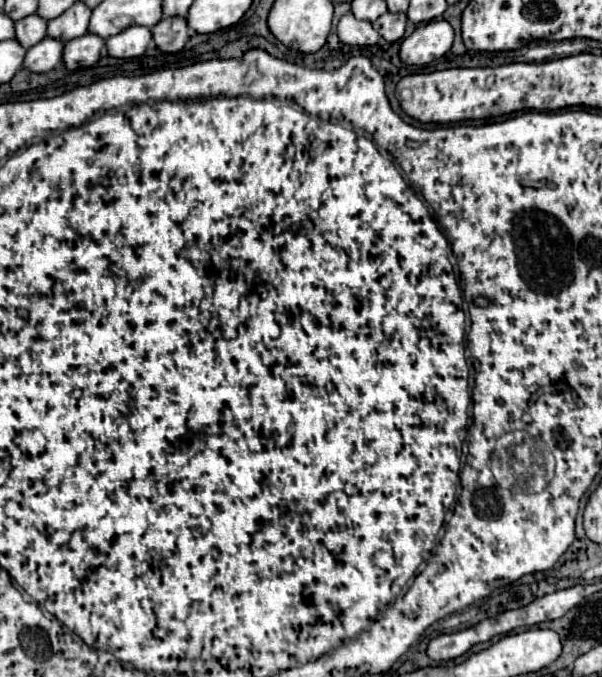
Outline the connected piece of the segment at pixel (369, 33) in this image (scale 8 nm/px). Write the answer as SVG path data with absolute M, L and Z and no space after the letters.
M346 14L338 22L338 38L350 46L374 46L380 40L380 34L370 22L358 20L354 14Z

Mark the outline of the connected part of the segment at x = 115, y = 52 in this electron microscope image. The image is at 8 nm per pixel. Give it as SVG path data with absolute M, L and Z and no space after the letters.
M132 26L126 28L124 32L112 36L106 40L108 44L108 54L114 58L138 58L146 52L148 44L152 40L152 30L144 26Z

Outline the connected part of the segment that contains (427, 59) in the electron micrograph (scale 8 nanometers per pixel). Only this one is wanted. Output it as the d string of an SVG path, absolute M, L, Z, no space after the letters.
M428 22L420 24L408 38L400 44L400 60L412 66L430 64L432 60L442 58L454 40L454 30L448 22Z

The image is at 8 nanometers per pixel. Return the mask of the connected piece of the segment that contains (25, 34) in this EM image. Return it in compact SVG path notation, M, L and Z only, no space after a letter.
M30 14L16 22L16 38L20 40L20 44L24 44L24 48L32 48L42 38L46 38L46 30L48 30L48 20L44 20L38 14Z

